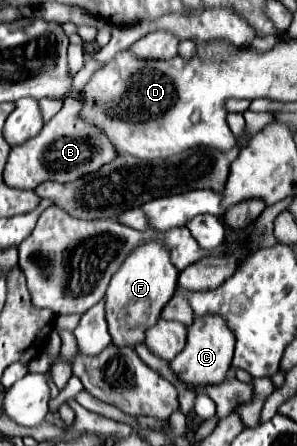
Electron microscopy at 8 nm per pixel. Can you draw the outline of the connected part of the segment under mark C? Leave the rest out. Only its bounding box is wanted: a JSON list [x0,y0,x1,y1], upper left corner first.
[171,314,235,384]

